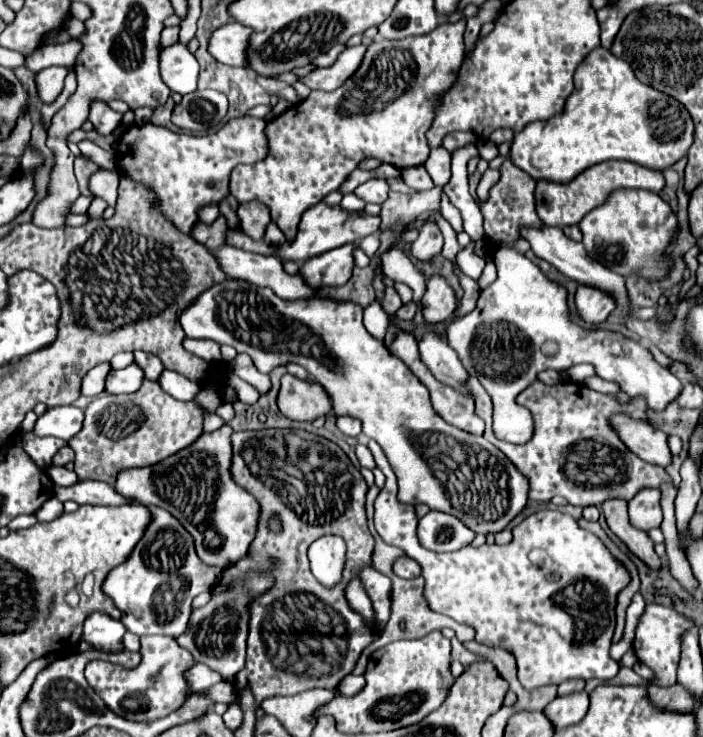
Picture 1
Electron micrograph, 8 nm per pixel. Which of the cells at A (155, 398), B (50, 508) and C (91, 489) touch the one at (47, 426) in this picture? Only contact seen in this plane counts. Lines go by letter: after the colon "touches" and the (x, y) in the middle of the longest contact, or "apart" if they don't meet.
A: touches (81, 427)
B: apart
C: apart

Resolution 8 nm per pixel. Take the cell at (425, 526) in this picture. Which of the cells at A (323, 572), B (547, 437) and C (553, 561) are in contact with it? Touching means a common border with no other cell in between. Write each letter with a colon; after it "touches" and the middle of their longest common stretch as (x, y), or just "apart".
A: apart
B: apart
C: touches (430, 548)

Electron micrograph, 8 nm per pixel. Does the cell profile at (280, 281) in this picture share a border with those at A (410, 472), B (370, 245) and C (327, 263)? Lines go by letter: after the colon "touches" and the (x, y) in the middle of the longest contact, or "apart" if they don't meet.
A: touches (269, 289)
B: apart
C: touches (305, 283)

